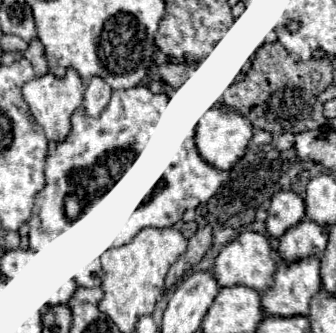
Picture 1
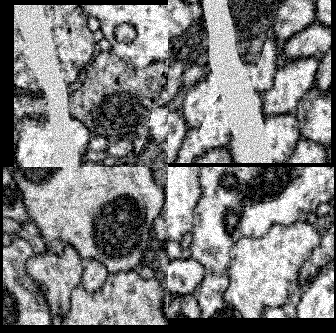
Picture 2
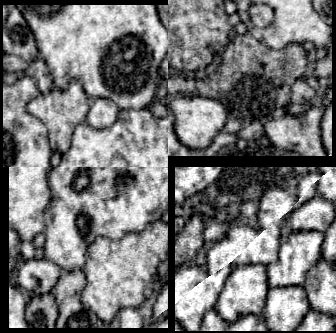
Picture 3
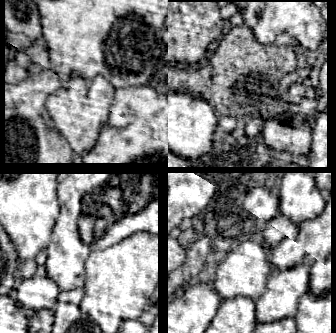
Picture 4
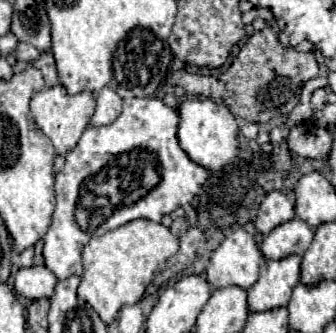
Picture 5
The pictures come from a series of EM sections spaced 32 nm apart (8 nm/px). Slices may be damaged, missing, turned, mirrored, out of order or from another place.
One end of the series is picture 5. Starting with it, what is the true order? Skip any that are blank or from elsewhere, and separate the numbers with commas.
5, 4, 1, 2, 3

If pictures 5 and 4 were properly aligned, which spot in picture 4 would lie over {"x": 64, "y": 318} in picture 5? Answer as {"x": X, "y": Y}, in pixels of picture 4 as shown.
{"x": 66, "y": 332}

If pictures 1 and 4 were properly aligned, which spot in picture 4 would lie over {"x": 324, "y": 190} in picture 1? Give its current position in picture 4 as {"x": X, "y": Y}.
{"x": 300, "y": 184}

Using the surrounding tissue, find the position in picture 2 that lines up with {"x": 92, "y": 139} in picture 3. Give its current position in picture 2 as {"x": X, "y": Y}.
{"x": 88, "y": 300}

